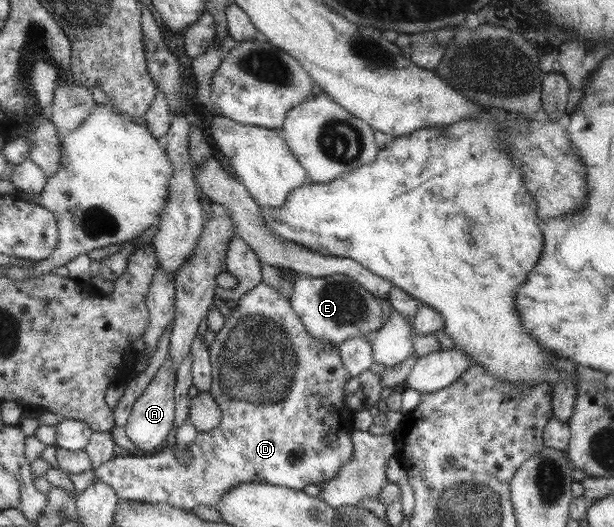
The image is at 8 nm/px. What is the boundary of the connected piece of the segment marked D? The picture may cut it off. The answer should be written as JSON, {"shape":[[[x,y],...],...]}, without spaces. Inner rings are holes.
{"shape":[[[260,282],[258,287],[254,287],[254,290],[250,289],[241,300],[237,301],[237,306],[232,310],[231,315],[227,314],[224,327],[217,331],[216,339],[208,345],[213,366],[213,385],[209,392],[221,407],[221,422],[212,431],[199,433],[196,441],[186,447],[180,448],[175,445],[173,448],[165,448],[151,456],[128,456],[120,452],[111,462],[93,469],[97,482],[109,483],[117,491],[120,501],[169,503],[172,507],[186,509],[186,511],[192,511],[198,505],[200,507],[216,507],[221,497],[232,487],[240,485],[241,482],[267,483],[300,491],[304,485],[310,485],[310,483],[318,485],[320,481],[328,481],[333,478],[345,461],[352,458],[353,445],[350,445],[352,411],[346,405],[343,394],[344,385],[349,381],[350,375],[345,371],[339,350],[333,343],[310,335],[300,317],[289,305],[289,301],[284,299],[276,289],[266,284],[266,282]],[[181,449],[187,449],[191,453],[188,465],[182,465],[178,459]]]}

